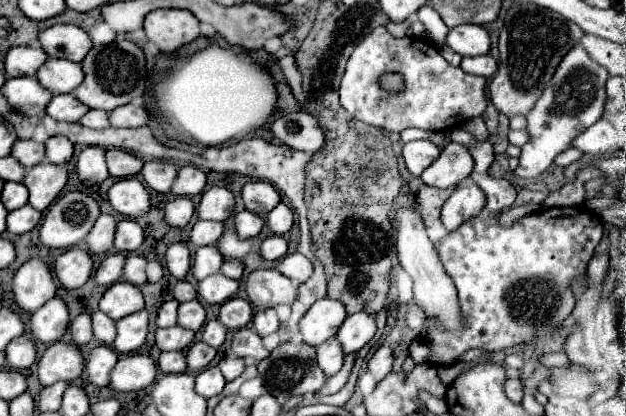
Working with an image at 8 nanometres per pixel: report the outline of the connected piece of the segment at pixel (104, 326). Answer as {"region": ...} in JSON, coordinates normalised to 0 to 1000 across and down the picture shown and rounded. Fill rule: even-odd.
{"region":[[[152,748],[145,752],[145,767],[149,767],[149,800],[152,800],[152,815],[168,825],[168,829],[181,829],[184,820],[184,772],[177,762],[171,762],[165,748]]]}

